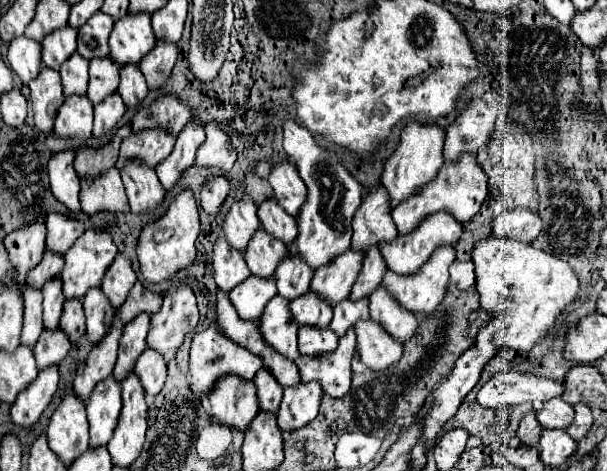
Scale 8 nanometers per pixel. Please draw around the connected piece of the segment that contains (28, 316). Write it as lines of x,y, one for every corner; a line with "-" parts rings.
27,285
27,289
23,291
23,299
25,299
25,319
23,319
21,343
35,347
43,331
43,309
41,309
43,295
39,289
31,289
31,285

